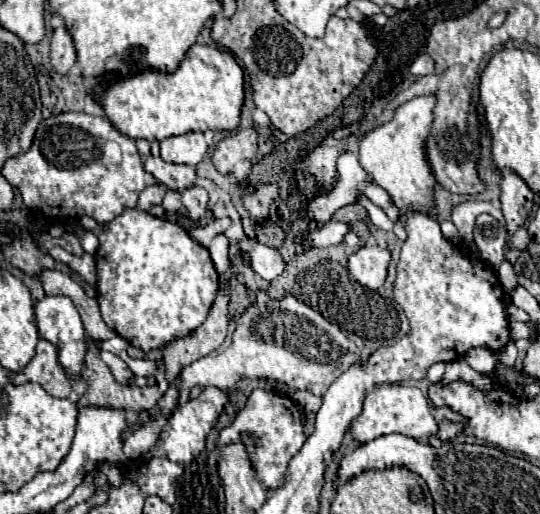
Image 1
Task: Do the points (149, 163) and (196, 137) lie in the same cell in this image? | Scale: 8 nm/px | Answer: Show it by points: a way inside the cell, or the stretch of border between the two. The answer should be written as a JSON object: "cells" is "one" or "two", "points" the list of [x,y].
{"cells":"two","points":[[160,157],[162,157],[166,162],[171,162],[174,164],[187,164],[188,166],[196,167]]}

